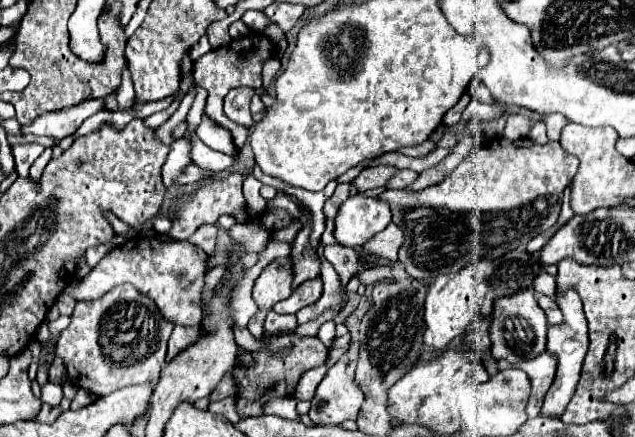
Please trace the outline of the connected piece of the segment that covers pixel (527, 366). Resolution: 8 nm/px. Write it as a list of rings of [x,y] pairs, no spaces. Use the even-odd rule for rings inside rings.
[[[544,351],[530,361],[522,361],[520,365],[508,365],[504,360],[498,361],[499,371],[516,367],[516,369],[522,369],[530,377],[530,381],[532,381],[532,397],[530,397],[530,405],[528,405],[528,417],[530,419],[536,417],[542,409],[544,395],[554,381],[556,365],[558,365],[558,361],[550,351]]]

